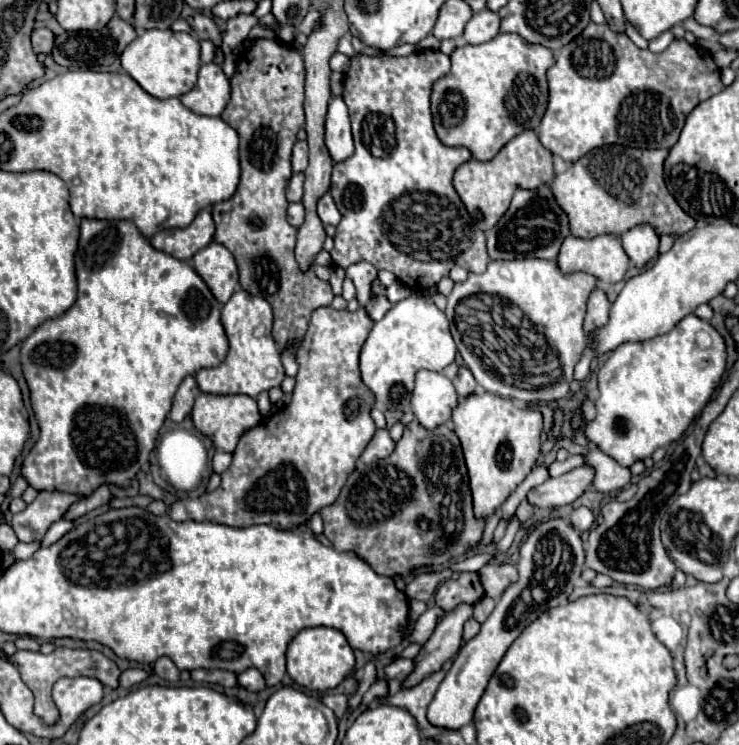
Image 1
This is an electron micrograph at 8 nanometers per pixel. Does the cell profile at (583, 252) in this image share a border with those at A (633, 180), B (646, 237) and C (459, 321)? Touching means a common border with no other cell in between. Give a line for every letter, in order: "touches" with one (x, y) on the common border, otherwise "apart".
A: touches (594, 236)
B: touches (624, 252)
C: touches (576, 271)

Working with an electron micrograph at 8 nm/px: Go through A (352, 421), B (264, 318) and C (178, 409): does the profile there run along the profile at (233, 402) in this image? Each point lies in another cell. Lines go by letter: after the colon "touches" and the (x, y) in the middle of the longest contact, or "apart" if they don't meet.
A: touches (244, 433)
B: touches (229, 394)
C: touches (193, 404)

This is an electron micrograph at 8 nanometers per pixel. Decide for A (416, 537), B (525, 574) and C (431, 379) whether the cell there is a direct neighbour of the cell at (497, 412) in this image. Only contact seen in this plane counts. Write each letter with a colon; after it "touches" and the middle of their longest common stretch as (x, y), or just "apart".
A: touches (467, 473)
B: apart
C: touches (452, 412)

